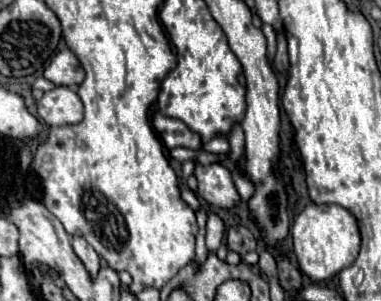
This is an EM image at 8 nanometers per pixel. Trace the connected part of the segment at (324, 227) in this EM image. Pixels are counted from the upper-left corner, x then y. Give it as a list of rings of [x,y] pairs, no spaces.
[[[307,205],[293,220],[293,252],[299,261],[299,269],[313,281],[325,281],[337,275],[343,267],[349,267],[361,247],[359,223],[355,223],[355,215],[339,205]]]

